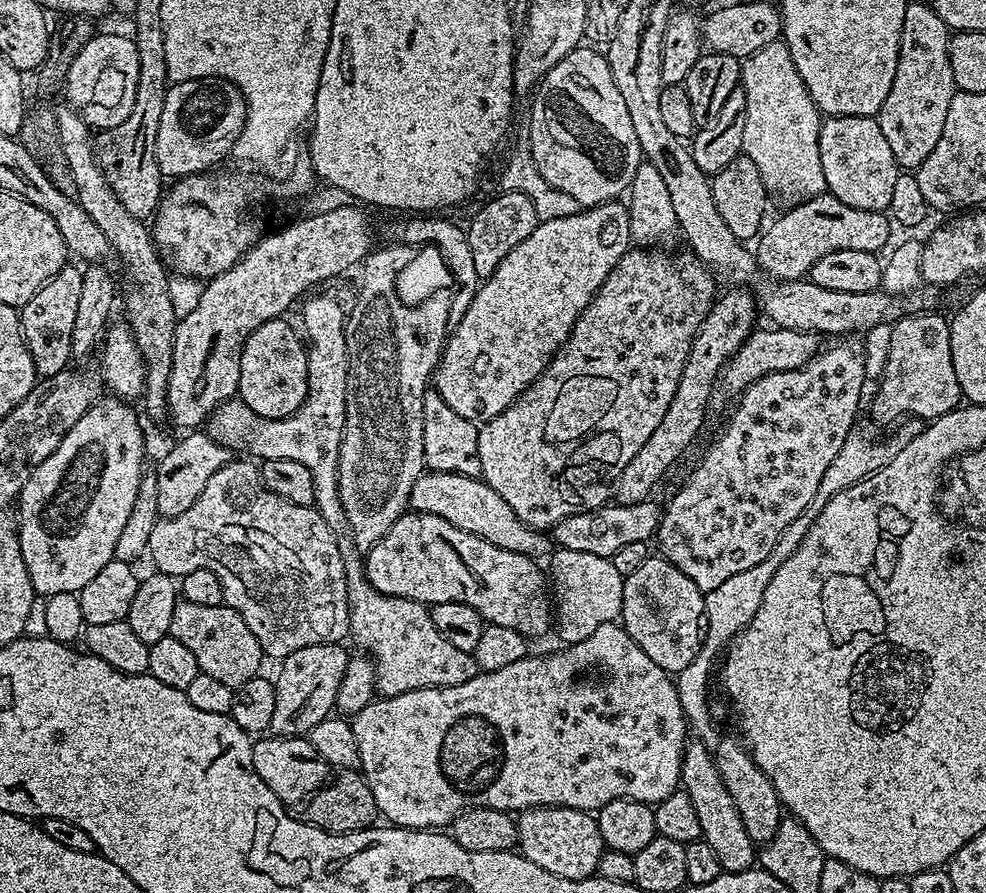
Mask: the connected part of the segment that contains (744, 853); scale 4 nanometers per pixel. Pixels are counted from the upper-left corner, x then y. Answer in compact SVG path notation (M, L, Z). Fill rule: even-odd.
M692 742L685 747L680 782L682 791L690 798L690 802L694 802L700 835L706 842L710 842L721 869L724 872L744 872L753 867L758 860L757 845L752 843L750 834L746 834L746 826L742 826L742 818L738 818L734 798L730 798L726 786L722 786L722 774L718 774L715 755L705 744Z

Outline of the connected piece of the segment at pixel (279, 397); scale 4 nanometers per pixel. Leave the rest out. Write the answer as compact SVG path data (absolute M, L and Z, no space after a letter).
M281 318L262 322L262 326L258 326L250 338L246 338L240 355L241 365L252 364L252 369L249 372L247 369L242 376L242 399L266 420L281 420L282 417L289 416L300 408L308 396L308 349L301 333L297 329L296 333L286 321L287 319Z

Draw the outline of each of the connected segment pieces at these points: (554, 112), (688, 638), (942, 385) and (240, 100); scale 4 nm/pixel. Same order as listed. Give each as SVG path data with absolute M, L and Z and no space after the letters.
M581 46L575 48L570 54L566 54L566 58L562 58L562 62L558 62L544 75L544 79L535 89L530 103L532 103L532 117L527 117L526 120L530 126L530 150L534 154L534 166L538 166L538 174L542 174L542 178L546 178L546 182L550 182L550 186L570 194L570 198L574 198L584 208L593 208L596 204L607 204L627 193L634 174L642 162L642 153L638 146L638 134L634 134L634 126L630 122L630 114L626 110L626 102L622 99L618 86L614 86L614 74L610 74L608 58L603 51L592 46Z
M652 554L646 562L642 562L642 566L638 566L638 570L634 570L634 574L624 577L619 619L630 638L634 638L634 642L638 642L642 650L646 650L650 659L658 662L662 670L675 674L686 670L686 666L694 662L700 649L704 622L704 593L698 586L694 586L694 582L690 582L690 578L686 578L686 574L682 574L682 570L678 570L678 566L674 566L659 554Z
M936 312L902 316L891 325L889 357L886 358L884 375L878 381L880 389L872 400L872 420L876 424L896 424L903 416L917 416L923 422L931 422L962 404L950 350L952 330L949 321Z
M212 78L172 84L162 106L162 122L158 122L156 157L161 177L183 178L196 173L211 173L216 168L215 164L222 163L235 149L236 139L242 134L247 117L244 95L229 80Z

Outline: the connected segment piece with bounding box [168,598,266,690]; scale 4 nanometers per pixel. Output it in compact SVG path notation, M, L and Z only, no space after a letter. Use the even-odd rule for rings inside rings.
M180 598L174 606L174 618L170 618L168 635L178 638L194 654L201 672L226 682L234 690L261 671L260 663L266 660L260 649L258 638L250 634L250 626L240 617L240 613L224 604L218 606L194 606L194 602Z

